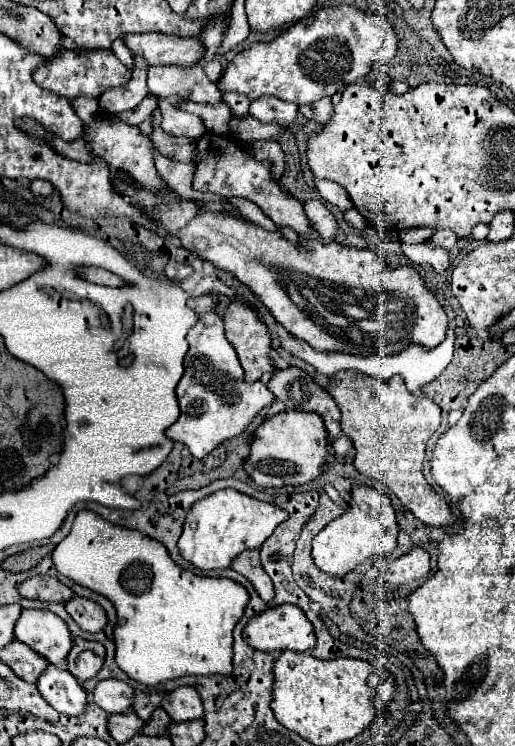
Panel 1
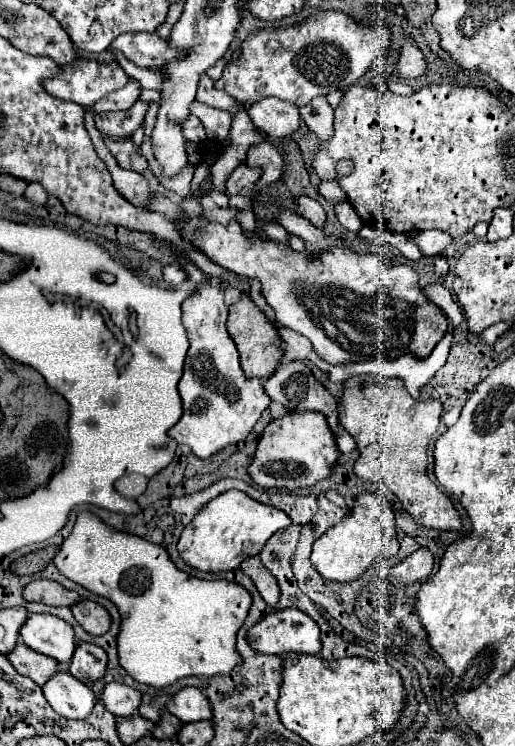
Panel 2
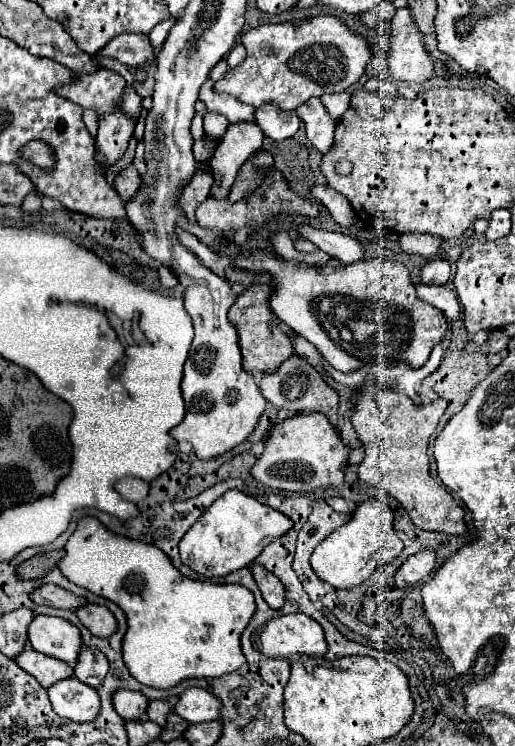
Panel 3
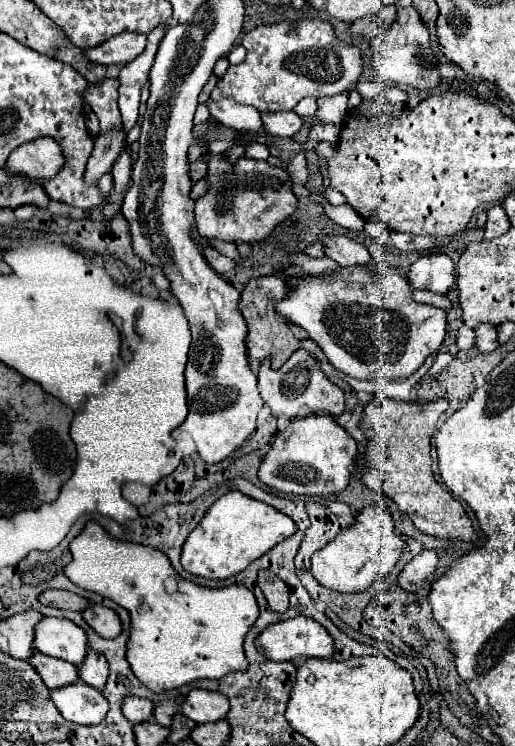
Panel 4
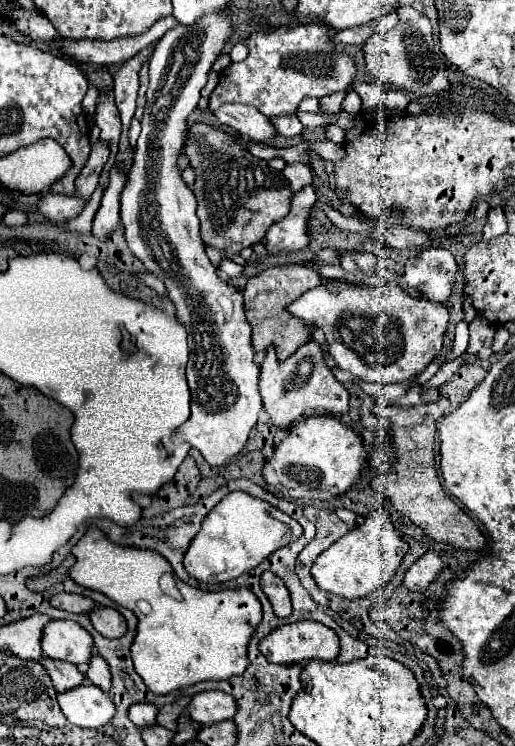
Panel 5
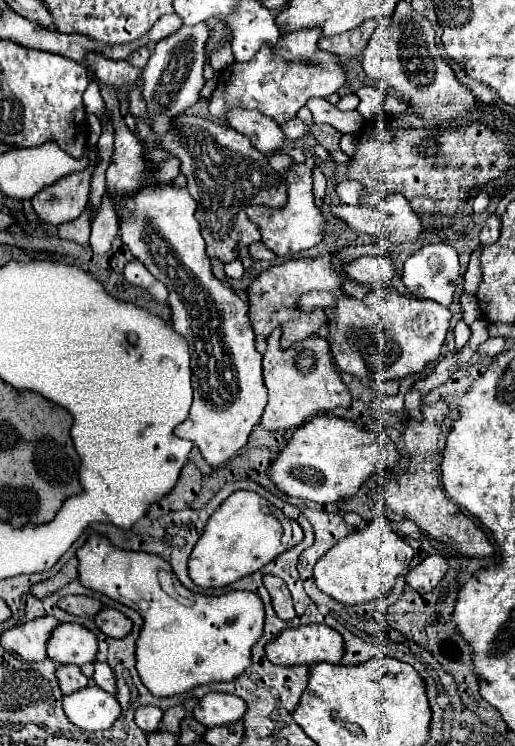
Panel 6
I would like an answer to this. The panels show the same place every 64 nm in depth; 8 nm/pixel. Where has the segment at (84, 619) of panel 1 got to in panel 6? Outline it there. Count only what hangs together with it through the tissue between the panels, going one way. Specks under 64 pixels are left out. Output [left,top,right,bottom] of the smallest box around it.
[94,608,132,638]

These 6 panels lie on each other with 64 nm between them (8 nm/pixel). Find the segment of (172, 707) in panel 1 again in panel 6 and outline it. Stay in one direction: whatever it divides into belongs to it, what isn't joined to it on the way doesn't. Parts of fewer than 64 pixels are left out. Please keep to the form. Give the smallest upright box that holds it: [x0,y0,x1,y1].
[194,692,246,728]

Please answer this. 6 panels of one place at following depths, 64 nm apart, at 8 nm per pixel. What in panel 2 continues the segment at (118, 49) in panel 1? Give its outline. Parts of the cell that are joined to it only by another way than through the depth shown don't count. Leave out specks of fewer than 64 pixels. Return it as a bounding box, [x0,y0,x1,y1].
[116,52,164,92]

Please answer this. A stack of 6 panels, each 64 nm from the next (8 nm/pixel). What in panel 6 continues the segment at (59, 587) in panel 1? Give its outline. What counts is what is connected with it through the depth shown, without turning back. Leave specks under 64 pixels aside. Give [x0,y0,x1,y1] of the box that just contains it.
[58,596,102,618]

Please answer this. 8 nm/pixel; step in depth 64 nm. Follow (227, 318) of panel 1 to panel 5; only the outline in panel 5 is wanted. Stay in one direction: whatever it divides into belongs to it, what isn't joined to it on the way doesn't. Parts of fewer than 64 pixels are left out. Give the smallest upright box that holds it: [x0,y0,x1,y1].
[244,264,322,360]

